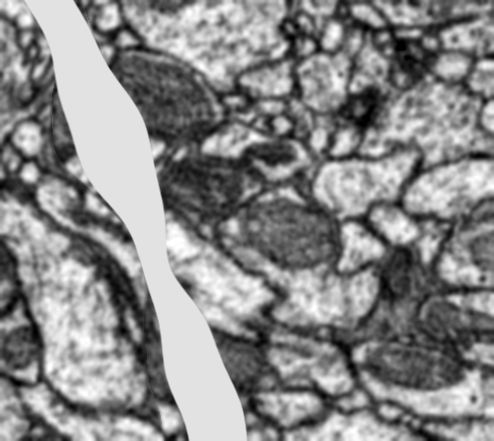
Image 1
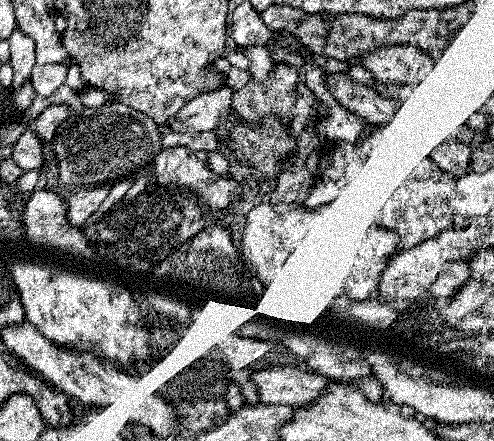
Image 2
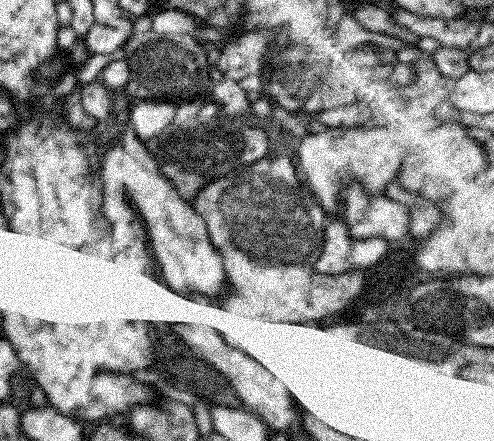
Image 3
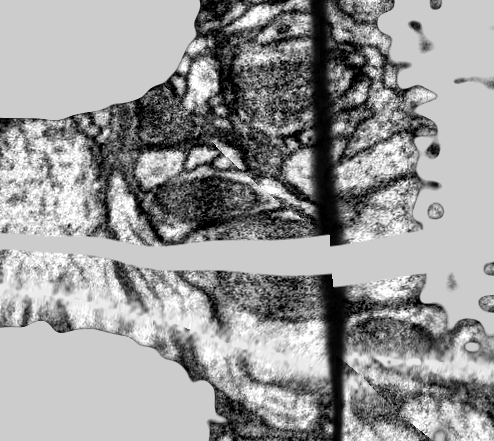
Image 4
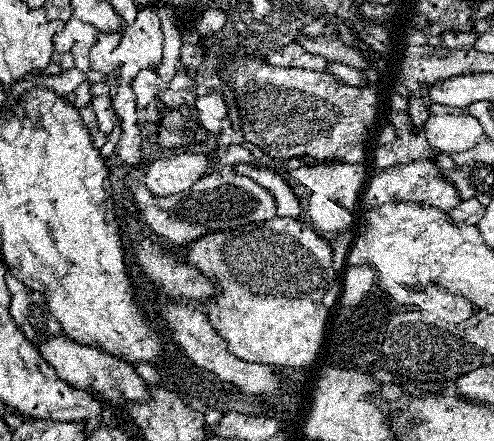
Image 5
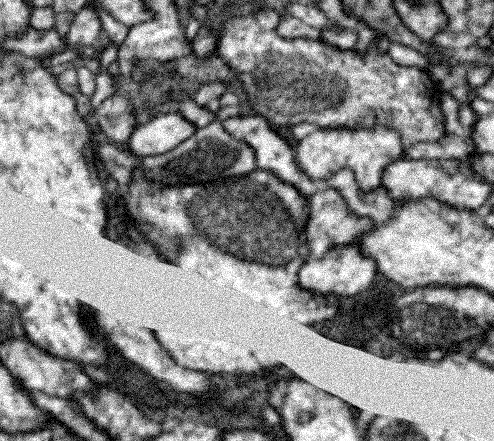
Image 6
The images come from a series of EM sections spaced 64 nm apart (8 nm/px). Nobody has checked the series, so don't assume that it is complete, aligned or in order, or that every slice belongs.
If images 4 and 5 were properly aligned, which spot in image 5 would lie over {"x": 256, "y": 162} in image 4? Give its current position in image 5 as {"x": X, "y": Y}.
{"x": 289, "y": 201}

